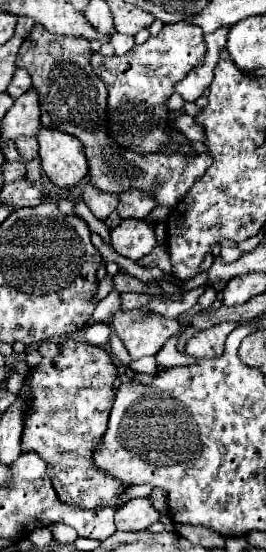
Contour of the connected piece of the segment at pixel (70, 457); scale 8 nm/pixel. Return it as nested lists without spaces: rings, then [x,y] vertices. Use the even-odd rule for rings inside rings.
[[[67,337],[59,345],[59,349],[61,351],[57,357],[41,359],[41,363],[33,367],[33,373],[29,373],[29,417],[25,417],[21,451],[35,451],[49,465],[49,477],[53,481],[55,493],[63,503],[83,509],[93,509],[99,505],[115,507],[115,497],[121,491],[125,491],[125,485],[109,475],[99,473],[91,463],[91,451],[99,443],[103,431],[107,429],[107,417],[115,399],[111,385],[117,377],[117,367],[103,347],[75,341],[71,337]]]

